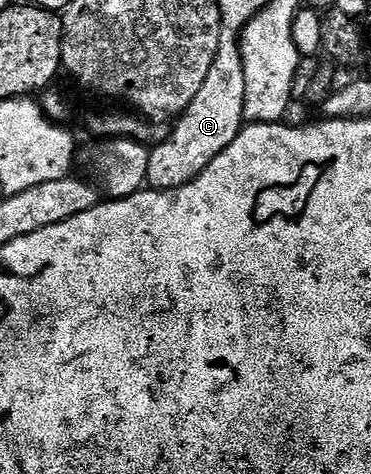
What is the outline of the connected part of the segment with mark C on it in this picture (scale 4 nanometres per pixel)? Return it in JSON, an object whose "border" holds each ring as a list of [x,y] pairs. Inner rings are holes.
{"border":[[[243,65],[239,67],[211,67],[207,69],[207,77],[203,85],[199,85],[199,93],[195,93],[195,101],[187,105],[187,109],[172,124],[165,138],[149,151],[149,164],[145,182],[154,191],[170,191],[176,187],[187,185],[231,141],[245,123],[245,82],[243,81]]]}

